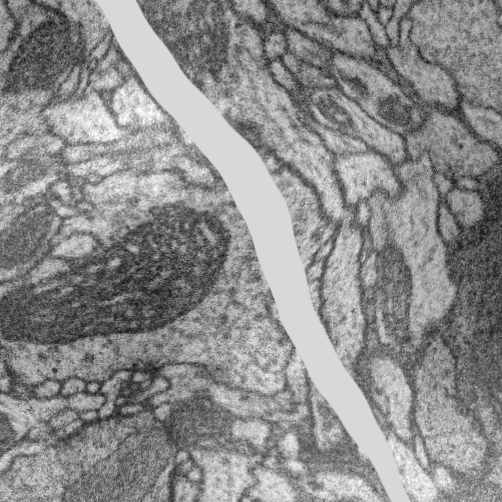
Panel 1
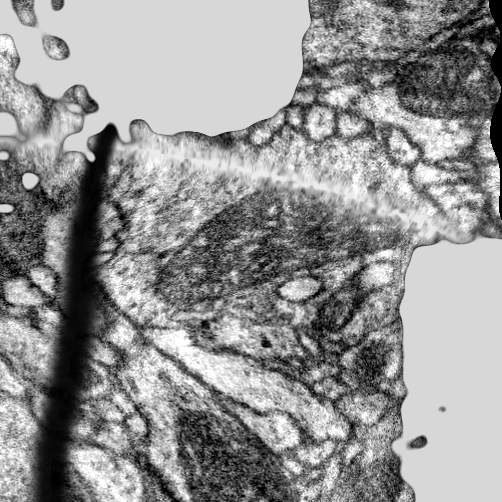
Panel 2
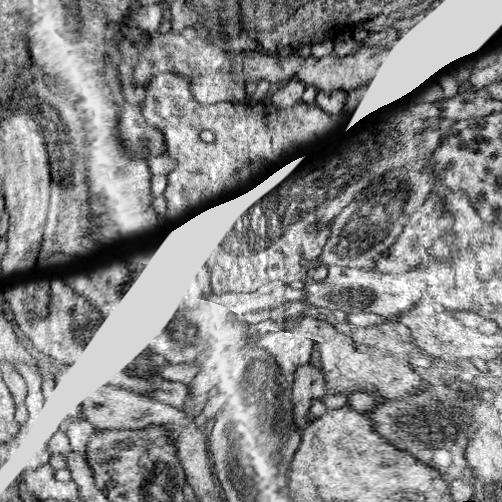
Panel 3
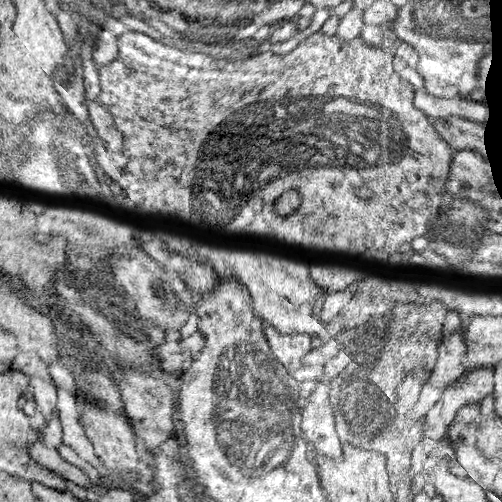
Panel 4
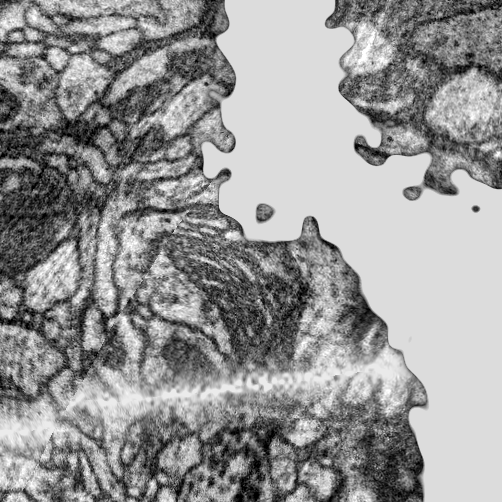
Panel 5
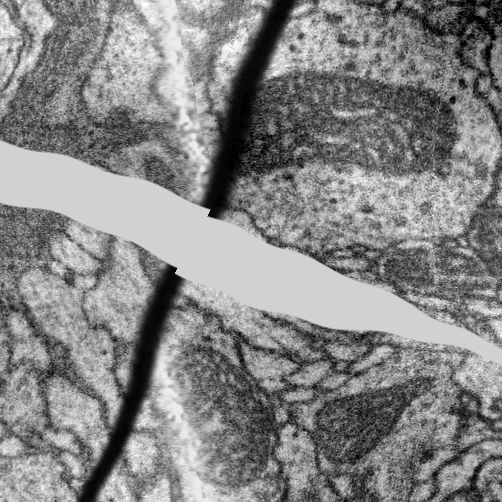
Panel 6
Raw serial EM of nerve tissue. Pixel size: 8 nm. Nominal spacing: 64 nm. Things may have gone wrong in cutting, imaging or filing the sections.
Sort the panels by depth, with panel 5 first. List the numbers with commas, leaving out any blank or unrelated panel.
5, 3, 1, 2, 4, 6

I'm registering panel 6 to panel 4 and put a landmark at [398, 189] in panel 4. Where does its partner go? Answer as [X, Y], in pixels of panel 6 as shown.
[444, 189]

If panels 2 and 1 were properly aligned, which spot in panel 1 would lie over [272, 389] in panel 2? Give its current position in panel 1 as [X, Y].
[121, 145]

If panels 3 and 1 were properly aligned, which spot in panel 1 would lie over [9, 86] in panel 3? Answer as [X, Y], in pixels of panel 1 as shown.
[435, 362]

